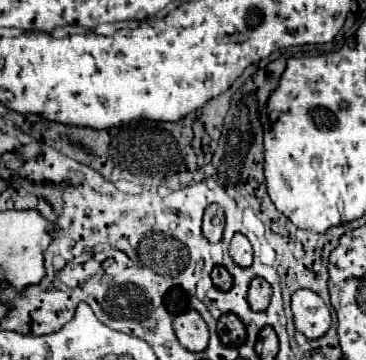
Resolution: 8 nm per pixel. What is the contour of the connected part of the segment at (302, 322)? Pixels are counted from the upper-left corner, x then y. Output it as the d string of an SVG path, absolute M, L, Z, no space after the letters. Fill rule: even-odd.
M299 289L291 297L295 329L307 339L319 339L331 325L331 313L323 299L311 289Z

